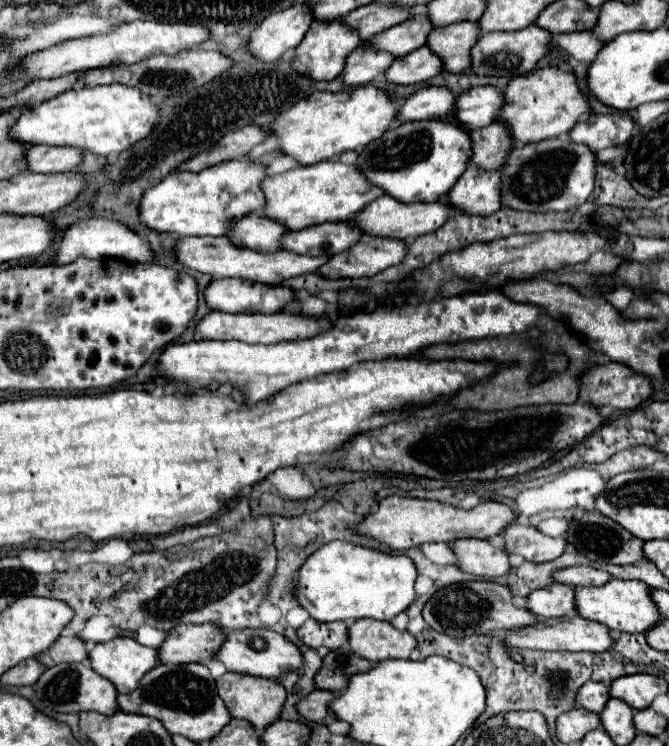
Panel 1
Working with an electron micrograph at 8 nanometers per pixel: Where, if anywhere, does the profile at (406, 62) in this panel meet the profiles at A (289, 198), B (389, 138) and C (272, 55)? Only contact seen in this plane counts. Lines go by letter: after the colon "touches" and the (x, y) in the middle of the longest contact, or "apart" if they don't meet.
A: apart
B: apart
C: apart

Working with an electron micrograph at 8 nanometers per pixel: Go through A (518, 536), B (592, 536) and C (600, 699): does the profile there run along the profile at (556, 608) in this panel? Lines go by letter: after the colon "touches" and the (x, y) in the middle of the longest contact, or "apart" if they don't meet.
A: apart
B: apart
C: apart

